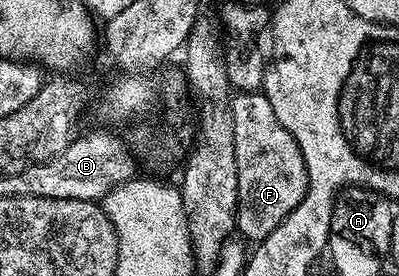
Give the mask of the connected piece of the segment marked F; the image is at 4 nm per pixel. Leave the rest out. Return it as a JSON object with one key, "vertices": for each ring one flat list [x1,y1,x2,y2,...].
{"vertices":[[261,91,235,92,230,98,232,131,235,133,235,157,237,178,239,180,239,199,237,212,237,232,242,232,243,238,248,237,252,243,257,243,272,235,280,223,304,199,310,186,308,171,304,167,304,155,300,155,300,147,296,139,276,119,276,111,272,111,272,103,268,103,266,94]]}

